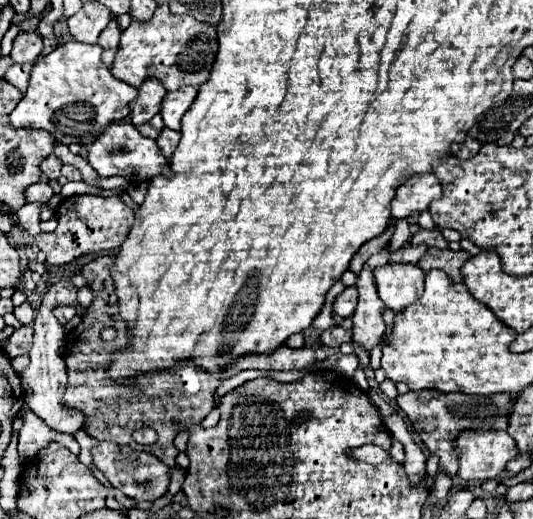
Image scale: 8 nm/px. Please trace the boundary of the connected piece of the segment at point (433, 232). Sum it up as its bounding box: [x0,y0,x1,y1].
[411,229,447,249]

